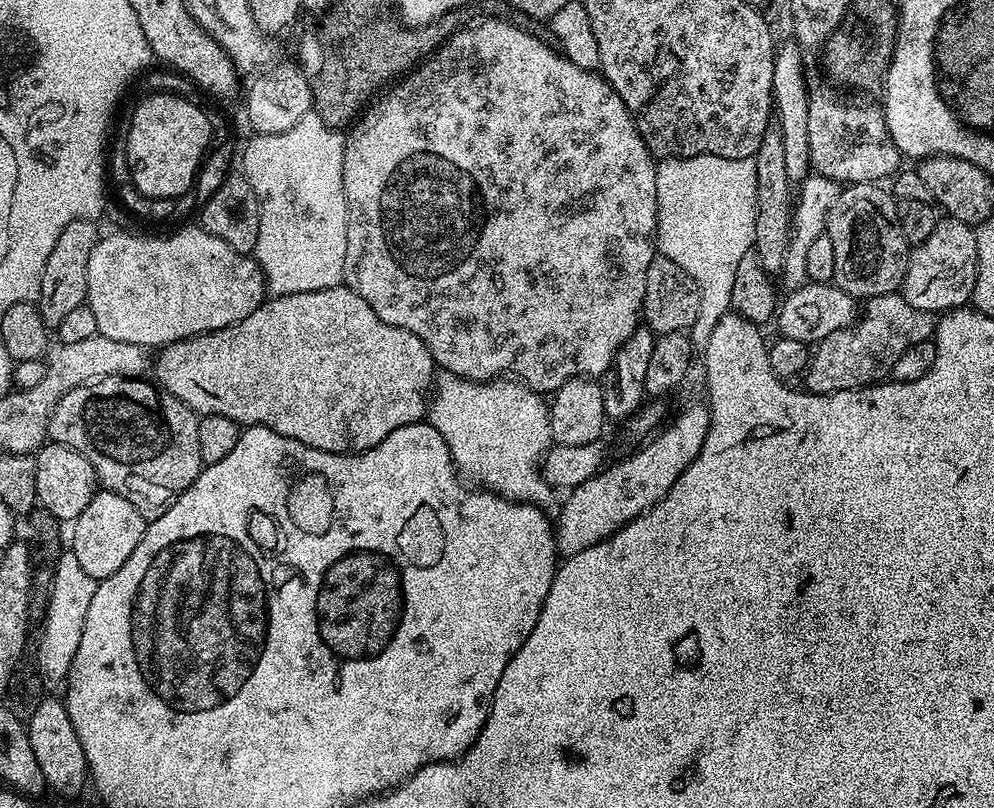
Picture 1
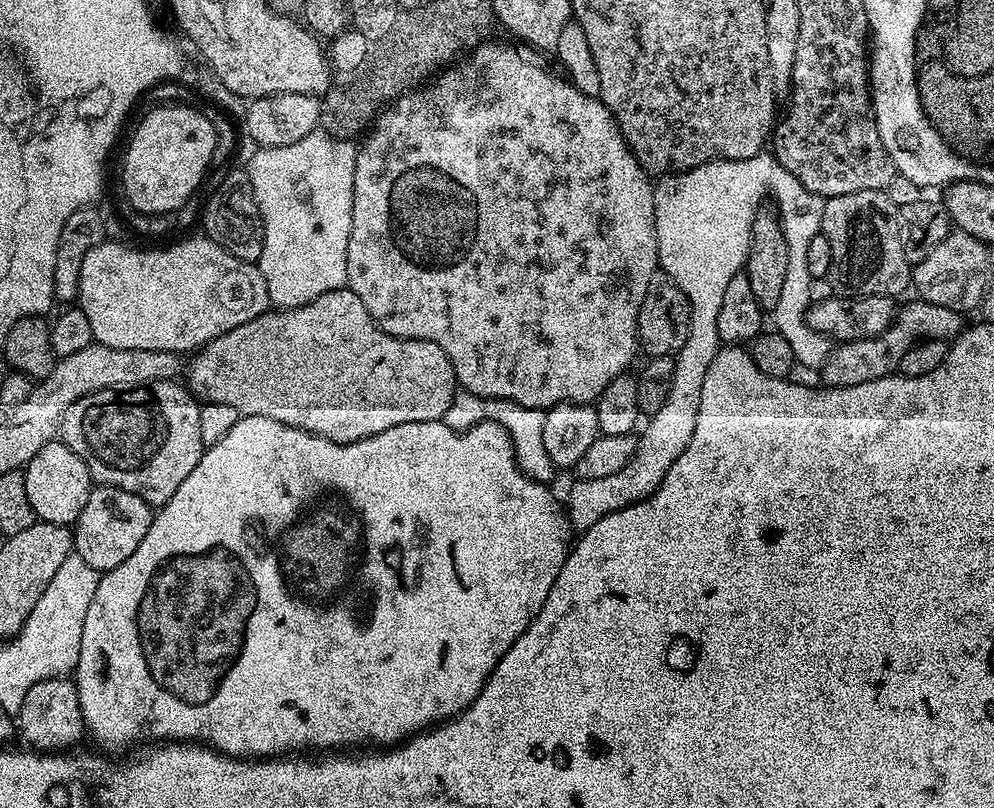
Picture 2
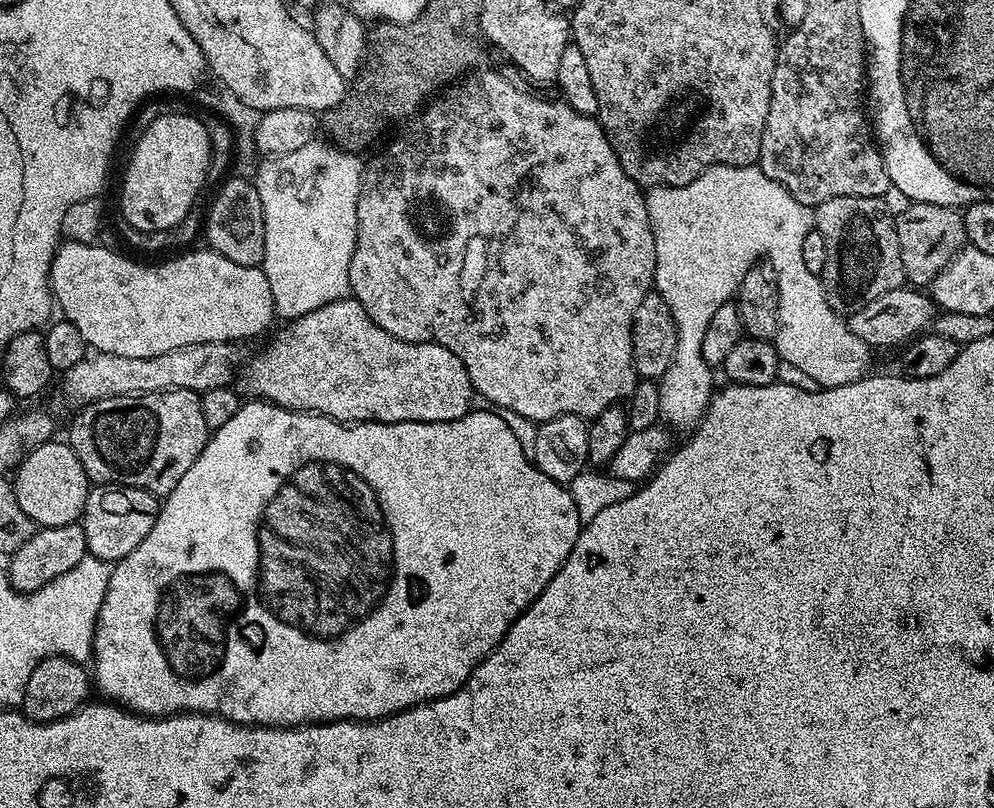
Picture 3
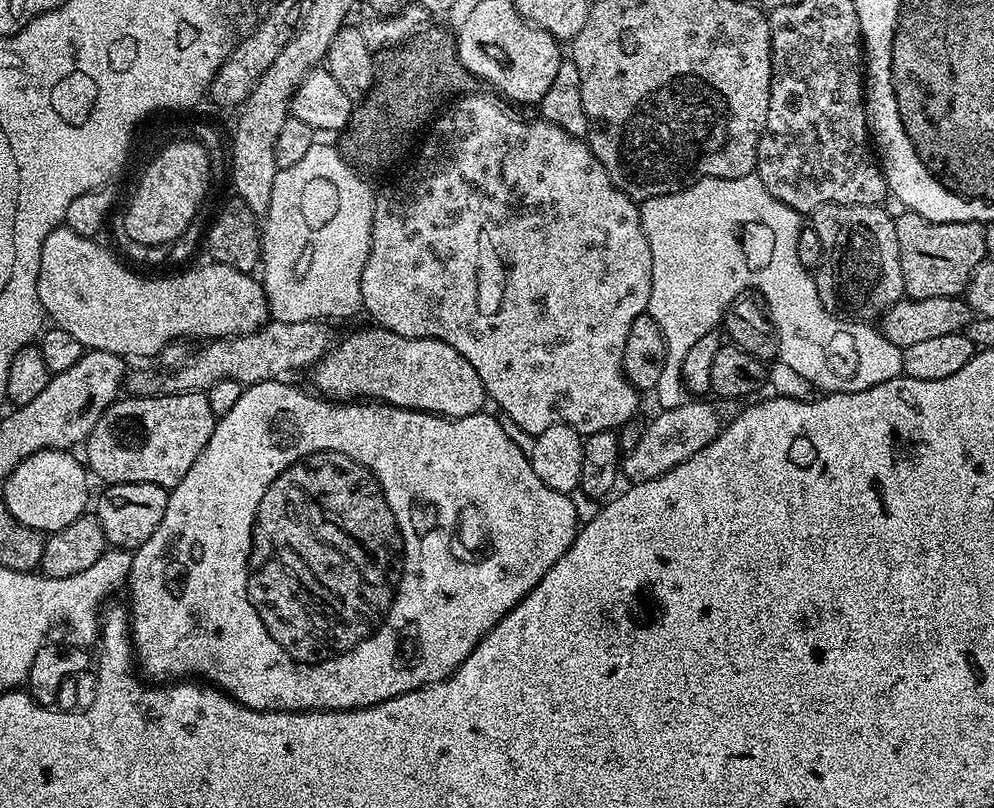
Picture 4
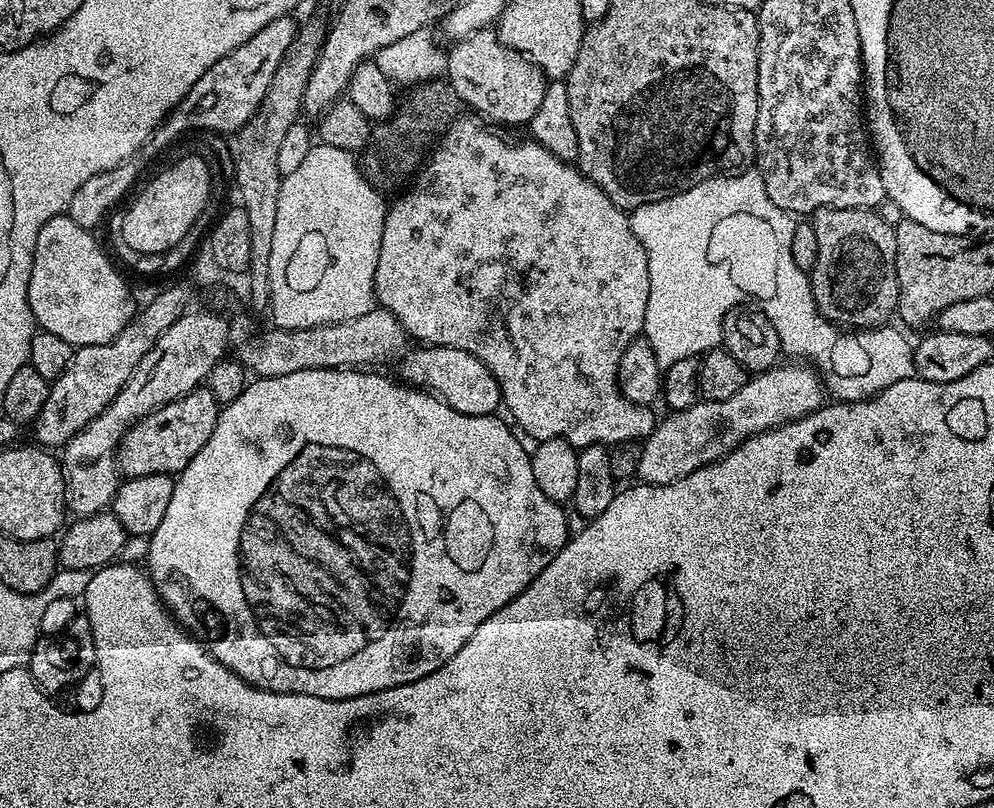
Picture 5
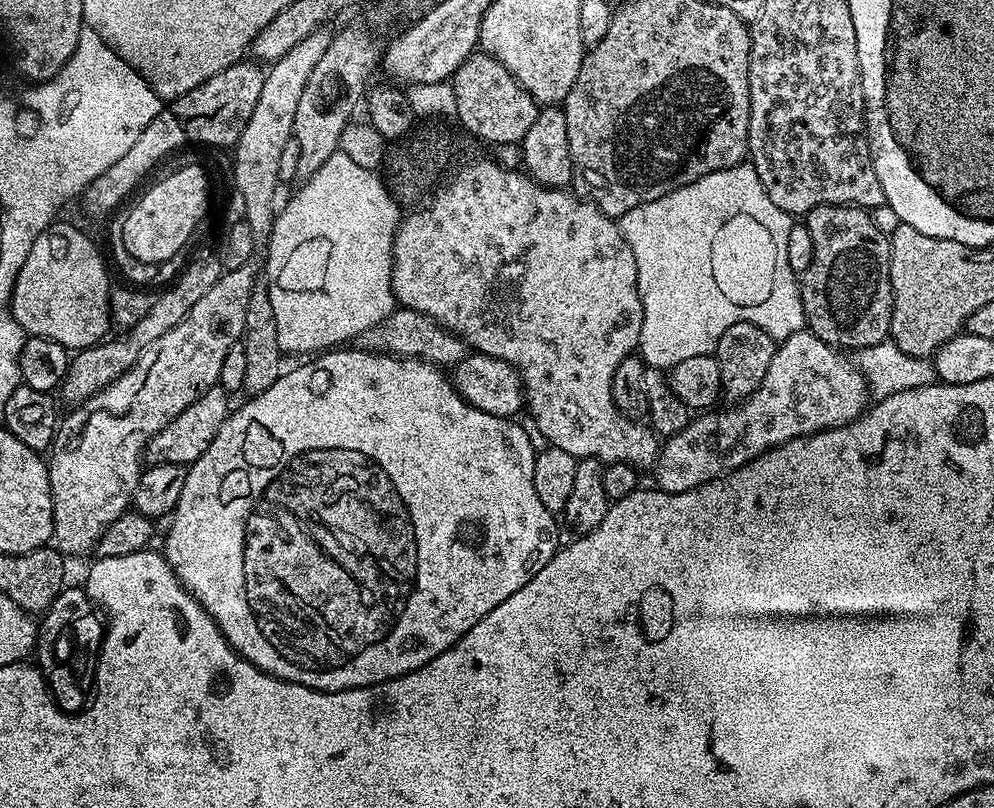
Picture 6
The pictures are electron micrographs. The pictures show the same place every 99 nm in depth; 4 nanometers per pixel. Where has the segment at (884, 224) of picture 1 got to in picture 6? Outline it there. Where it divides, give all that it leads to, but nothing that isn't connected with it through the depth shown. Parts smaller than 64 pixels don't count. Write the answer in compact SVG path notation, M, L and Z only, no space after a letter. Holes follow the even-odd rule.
M843 204L814 206L806 213L810 238L814 238L814 258L799 277L800 297L807 331L831 348L859 350L881 344L892 331L892 283L890 282L890 238L874 226L863 208Z

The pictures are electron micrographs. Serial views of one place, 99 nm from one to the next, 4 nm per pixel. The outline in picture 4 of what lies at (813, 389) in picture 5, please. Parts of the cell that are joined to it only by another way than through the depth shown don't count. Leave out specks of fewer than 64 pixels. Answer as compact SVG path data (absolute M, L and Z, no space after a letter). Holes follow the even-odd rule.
M696 398L691 402L679 404L676 408L665 408L657 411L657 416L645 423L642 439L634 450L623 453L622 476L629 485L641 484L656 480L662 474L674 470L682 462L694 458L719 434L722 427L720 412L712 404L704 404L703 399Z

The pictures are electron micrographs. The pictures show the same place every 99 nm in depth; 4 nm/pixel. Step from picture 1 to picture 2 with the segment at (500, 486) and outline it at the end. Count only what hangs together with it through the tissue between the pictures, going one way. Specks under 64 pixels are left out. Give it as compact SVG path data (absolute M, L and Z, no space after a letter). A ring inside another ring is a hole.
M460 390L457 391L454 402L450 402L450 410L446 410L443 419L444 423L451 426L455 432L465 432L470 426L481 424L483 420L498 422L510 434L516 462L531 480L546 485L553 483L552 475L557 475L558 469L550 462L546 446L542 446L544 412L541 409L527 408L512 400L484 400L481 396Z

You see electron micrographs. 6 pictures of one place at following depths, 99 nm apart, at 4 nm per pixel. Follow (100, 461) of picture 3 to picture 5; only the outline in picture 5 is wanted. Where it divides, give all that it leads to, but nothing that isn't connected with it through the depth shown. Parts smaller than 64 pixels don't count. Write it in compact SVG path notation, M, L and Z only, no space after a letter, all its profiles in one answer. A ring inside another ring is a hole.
M201 386L190 394L146 414L136 421L120 440L116 462L121 473L125 477L178 474L192 461L194 454L198 454L198 450L206 446L210 434L214 434L221 407L214 394L210 394L207 387Z

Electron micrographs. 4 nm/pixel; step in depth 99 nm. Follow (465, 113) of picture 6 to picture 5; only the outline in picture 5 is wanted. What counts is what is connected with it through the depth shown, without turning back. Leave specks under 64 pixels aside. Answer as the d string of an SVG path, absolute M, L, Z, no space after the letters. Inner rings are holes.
M485 30L470 34L464 40L457 40L447 53L447 83L485 121L496 124L531 125L542 94L546 94L549 81L536 64L531 64L521 52L507 48L495 31ZM484 116L485 117L484 117ZM488 119L488 120L487 120ZM496 123L496 124L495 124Z

